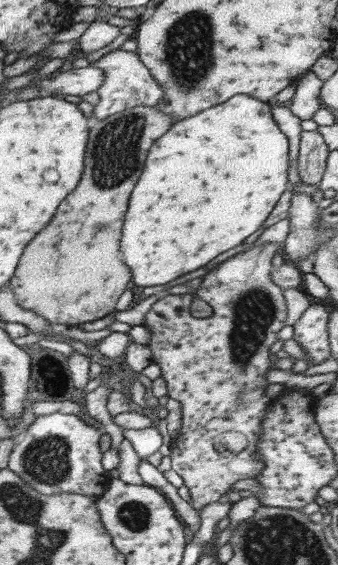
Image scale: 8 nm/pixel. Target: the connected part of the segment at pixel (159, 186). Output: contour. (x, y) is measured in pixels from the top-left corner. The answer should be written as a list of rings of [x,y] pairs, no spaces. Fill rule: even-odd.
[[[247,94],[236,95],[222,104],[207,108],[202,114],[195,114],[192,118],[184,118],[184,120],[176,122],[162,138],[158,138],[158,142],[153,142],[150,152],[148,152],[148,158],[146,158],[146,168],[130,196],[130,206],[128,206],[128,214],[124,220],[124,230],[122,230],[122,256],[124,256],[124,262],[132,270],[132,280],[136,285],[143,286],[143,288],[162,286],[188,272],[194,272],[194,270],[206,266],[216,256],[220,256],[222,252],[242,244],[250,234],[254,234],[262,226],[262,222],[265,222],[272,209],[276,207],[282,194],[289,189],[289,140],[274,120],[271,109],[272,104],[270,103],[262,102]]]

